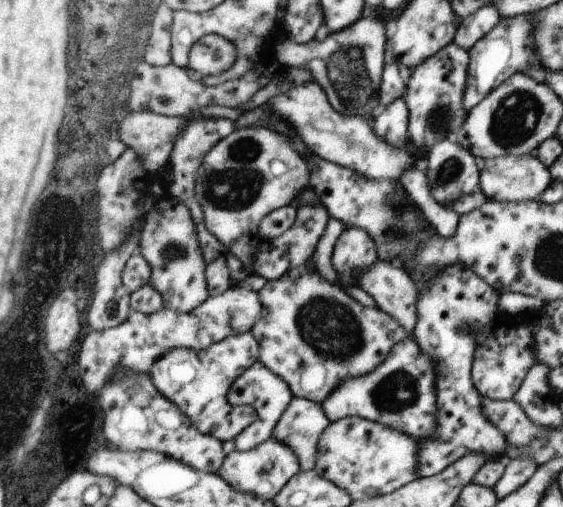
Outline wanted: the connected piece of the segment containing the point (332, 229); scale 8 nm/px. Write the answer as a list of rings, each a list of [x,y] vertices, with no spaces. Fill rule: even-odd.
[[[329,218],[323,236],[319,238],[317,248],[315,248],[313,256],[309,258],[309,260],[313,262],[313,268],[323,276],[323,280],[327,280],[327,282],[331,282],[331,284],[337,284],[339,288],[343,288],[343,286],[341,286],[341,282],[337,280],[337,274],[335,274],[335,270],[333,270],[333,266],[331,266],[331,252],[333,252],[333,246],[335,246],[335,242],[337,242],[337,238],[341,236],[343,230],[345,230],[345,224],[343,224],[343,222]]]

